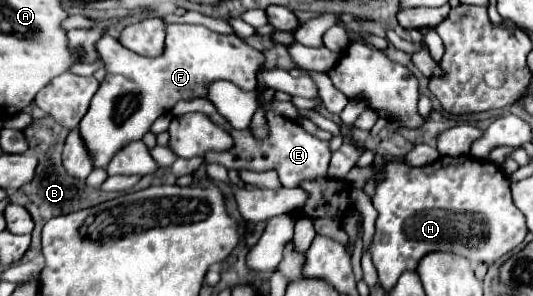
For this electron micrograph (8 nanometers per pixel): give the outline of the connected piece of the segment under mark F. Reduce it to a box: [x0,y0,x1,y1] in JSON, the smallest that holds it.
[79,24,265,168]

